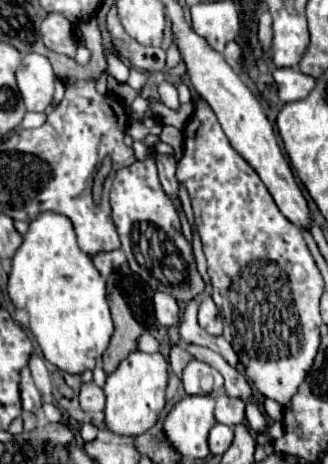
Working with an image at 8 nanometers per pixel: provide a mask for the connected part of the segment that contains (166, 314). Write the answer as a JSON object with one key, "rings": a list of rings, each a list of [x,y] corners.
{"rings":[[[156,292],[154,308],[156,308],[156,320],[158,320],[160,326],[164,326],[164,328],[178,326],[178,322],[180,322],[180,308],[178,308],[178,304],[176,304],[176,300],[172,296]]]}

